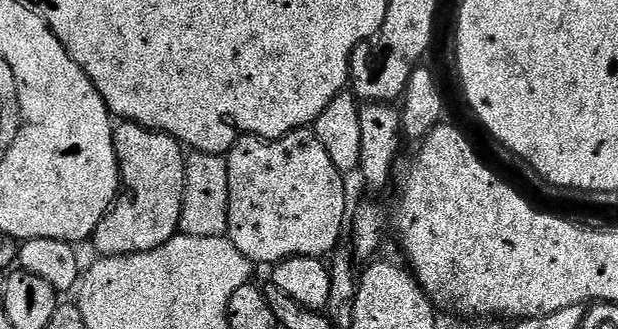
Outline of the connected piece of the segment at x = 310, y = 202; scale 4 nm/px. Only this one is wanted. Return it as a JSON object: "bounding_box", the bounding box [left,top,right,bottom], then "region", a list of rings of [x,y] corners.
{"bounding_box":[227,130,347,265],"region":[[[312,130],[293,131],[290,135],[284,135],[282,139],[270,140],[261,139],[257,135],[241,135],[234,143],[233,148],[228,151],[227,158],[229,161],[229,233],[227,237],[233,242],[235,249],[239,249],[239,253],[243,253],[243,257],[247,257],[250,263],[254,265],[260,265],[260,263],[276,265],[291,257],[321,259],[331,256],[338,249],[342,242],[340,240],[341,230],[344,227],[346,230],[347,227],[347,211],[345,215],[346,176],[339,169],[335,169],[331,157],[327,157],[327,149],[323,149],[323,145],[319,145],[316,134]]]}

